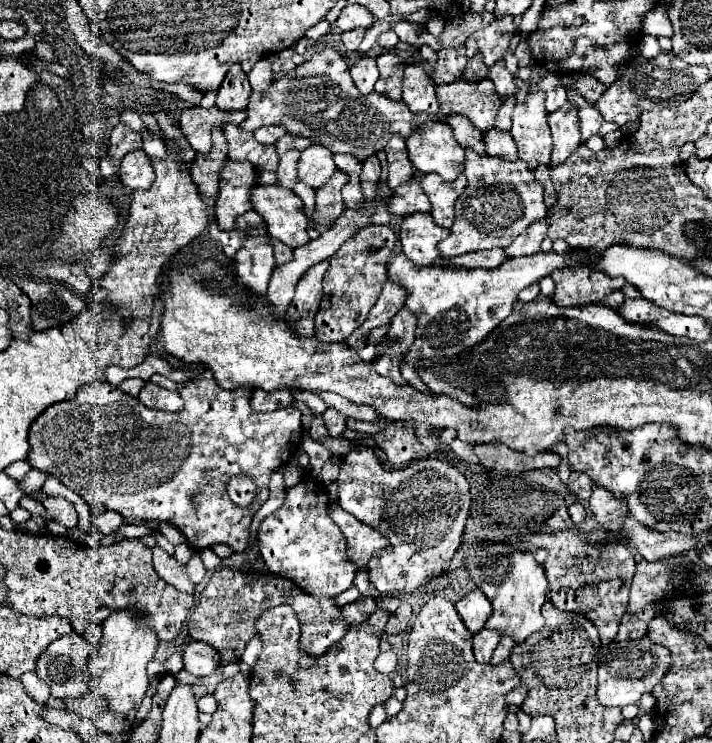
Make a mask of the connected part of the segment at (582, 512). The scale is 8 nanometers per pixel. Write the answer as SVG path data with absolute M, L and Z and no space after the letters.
M574 502L570 508L568 508L568 512L570 512L570 516L572 516L572 522L578 526L578 524L582 524L584 522L584 518L586 518L586 508L584 508L584 504L582 502Z

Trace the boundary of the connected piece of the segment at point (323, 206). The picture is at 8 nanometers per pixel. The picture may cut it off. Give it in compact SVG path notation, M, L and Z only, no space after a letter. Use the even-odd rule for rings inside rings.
M336 170L332 178L316 190L316 212L314 220L318 224L330 224L338 220L338 216L344 210L344 200L342 200L342 186L348 182L348 174L342 170Z

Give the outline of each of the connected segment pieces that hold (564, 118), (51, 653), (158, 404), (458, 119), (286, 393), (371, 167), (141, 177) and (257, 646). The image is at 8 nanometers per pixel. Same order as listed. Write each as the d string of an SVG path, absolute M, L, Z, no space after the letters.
M566 102L556 112L550 114L548 122L550 122L550 130L552 130L552 140L554 140L550 166L556 168L570 154L574 154L576 148L580 146L580 128L578 128L576 106L572 102Z
M72 632L72 634L60 636L38 658L36 674L50 686L52 696L56 696L60 700L82 698L88 692L88 684L90 684L90 672L88 672L90 654L92 654L92 646L80 634Z
M148 382L146 388L140 392L138 400L146 406L146 408L154 408L154 410L166 410L166 412L178 412L184 408L184 400L180 398L178 392L170 392L166 388L160 388L158 384Z
M450 114L448 120L446 120L452 130L454 130L454 136L458 140L458 144L462 148L474 148L476 152L486 152L484 150L484 144L482 144L482 132L478 132L470 120L466 120L466 116L460 116L460 114Z
M252 390L250 396L250 406L254 412L268 412L276 410L282 406L288 406L292 402L290 390L276 390L276 392L266 392L266 390Z
M368 156L364 160L364 168L360 174L360 186L364 196L370 196L370 192L374 192L374 180L380 180L380 162L376 156Z
M138 150L138 152L130 152L122 158L122 164L120 164L120 180L132 188L132 190L138 190L138 188L150 188L152 182L154 182L154 168L152 168L152 162L150 158L144 154L144 150Z
M258 636L248 642L248 646L246 646L244 654L242 654L242 660L240 660L240 672L242 674L250 674L252 672L252 666L256 664L258 654L260 654L262 648L264 648L264 644L262 644L262 640Z

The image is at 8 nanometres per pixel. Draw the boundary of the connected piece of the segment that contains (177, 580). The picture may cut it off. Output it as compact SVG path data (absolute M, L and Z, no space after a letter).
M154 546L154 548L152 548L152 562L154 562L156 574L162 576L162 580L166 580L168 584L176 586L176 588L182 590L182 592L188 592L188 594L194 592L196 586L194 586L194 584L190 582L190 578L186 576L184 566L178 564L178 562L174 560L174 556L166 554L160 546Z

